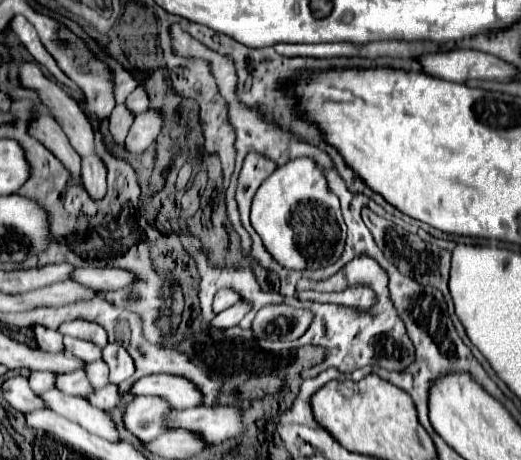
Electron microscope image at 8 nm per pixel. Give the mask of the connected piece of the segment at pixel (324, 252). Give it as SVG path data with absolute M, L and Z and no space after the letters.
M293 158L285 166L279 166L257 190L251 206L251 224L257 234L263 238L265 248L281 262L285 268L301 270L301 268L321 268L331 264L341 256L345 244L347 226L343 222L339 210L339 198L329 190L327 180L313 158Z

